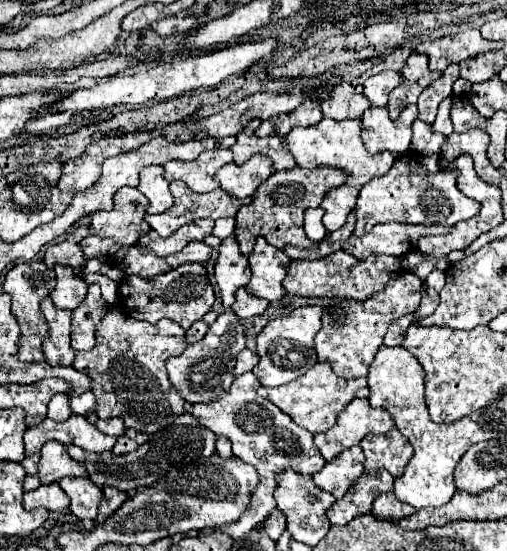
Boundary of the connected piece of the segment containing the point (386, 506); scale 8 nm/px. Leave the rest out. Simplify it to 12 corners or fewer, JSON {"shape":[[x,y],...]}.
{"shape":[[392,493],[378,495],[372,509],[376,519],[400,521],[414,511]]}

